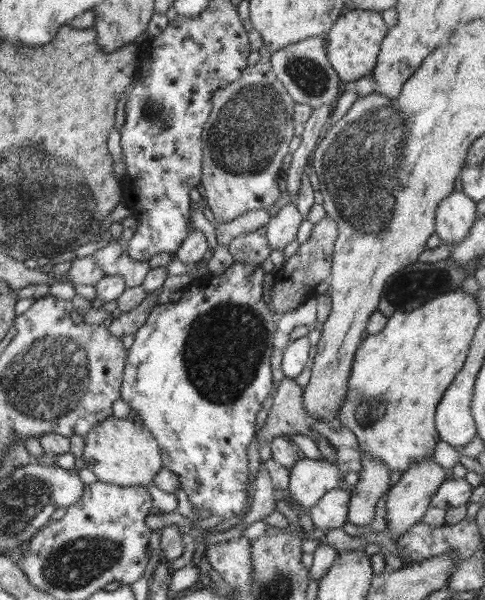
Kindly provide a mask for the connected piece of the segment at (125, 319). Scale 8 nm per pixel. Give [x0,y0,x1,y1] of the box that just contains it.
[107,289,161,338]

